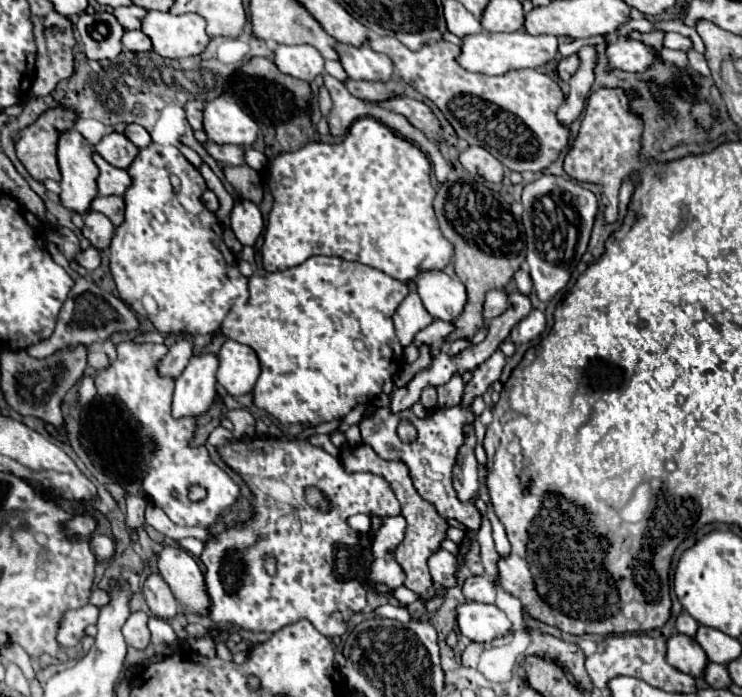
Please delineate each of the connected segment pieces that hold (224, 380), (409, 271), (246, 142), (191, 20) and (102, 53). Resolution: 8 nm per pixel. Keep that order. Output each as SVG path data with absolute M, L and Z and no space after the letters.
M228 339L222 345L218 359L220 367L216 371L216 379L228 391L228 395L240 397L254 389L254 383L260 375L260 361L254 349Z
M372 117L356 119L340 143L308 141L294 153L272 157L268 173L260 171L270 187L274 205L262 245L262 263L266 271L284 271L306 261L310 255L334 255L346 261L358 261L406 283L420 271L444 269L452 261L454 249L442 237L434 215L434 187L430 183L430 161L418 145L400 139L392 129Z
M218 97L206 103L204 109L204 131L214 143L228 143L250 147L258 137L258 125L238 103L228 101L226 97Z
M150 11L142 21L142 31L152 39L154 51L170 59L200 55L210 43L206 21L196 13L172 15Z
M82 13L76 27L88 59L100 61L116 59L120 55L124 27L112 13Z

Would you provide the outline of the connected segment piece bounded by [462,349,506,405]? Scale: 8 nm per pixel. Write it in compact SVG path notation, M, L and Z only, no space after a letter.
M498 349L490 359L486 359L474 373L472 373L472 379L470 383L466 385L464 389L464 397L462 397L462 405L472 405L472 399L476 395L482 395L502 373L502 367L504 367L504 353Z

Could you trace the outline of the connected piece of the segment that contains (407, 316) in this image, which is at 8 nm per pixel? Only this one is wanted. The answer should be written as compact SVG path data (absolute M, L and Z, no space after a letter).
M412 291L396 309L394 315L394 329L396 329L396 337L402 343L402 347L408 347L416 333L422 331L424 327L428 327L432 323L432 315L424 309L422 301L418 299L418 295Z

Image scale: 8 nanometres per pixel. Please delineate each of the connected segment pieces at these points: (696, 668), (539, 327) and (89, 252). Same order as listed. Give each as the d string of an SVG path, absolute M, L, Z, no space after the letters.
M672 635L668 639L668 663L678 671L694 677L704 677L704 669L708 665L708 657L696 639L686 635Z
M532 309L530 315L526 315L526 319L518 321L516 327L510 331L510 339L520 345L520 343L528 343L534 337L538 337L542 331L546 329L546 317L542 311Z
M88 247L86 251L78 253L74 261L76 261L80 267L84 267L84 269L92 271L92 269L96 269L96 267L100 265L100 251L98 251L98 249L94 249L94 247Z

